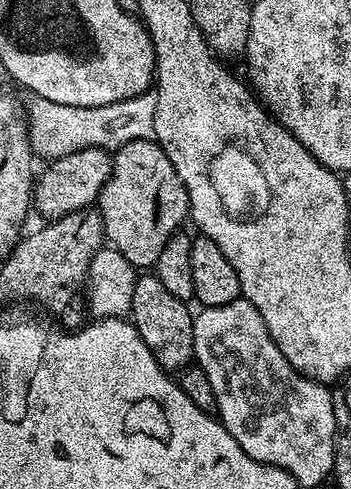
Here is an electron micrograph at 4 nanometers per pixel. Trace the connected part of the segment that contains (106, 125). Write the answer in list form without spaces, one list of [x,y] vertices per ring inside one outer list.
[[[152,92],[114,104],[102,104],[98,108],[74,108],[70,104],[54,104],[54,100],[38,97],[33,97],[30,105],[34,114],[28,114],[28,120],[34,120],[38,136],[38,142],[32,148],[38,148],[38,156],[44,160],[70,156],[70,152],[95,146],[115,152],[130,144],[130,140],[146,140],[154,135],[156,95]]]

